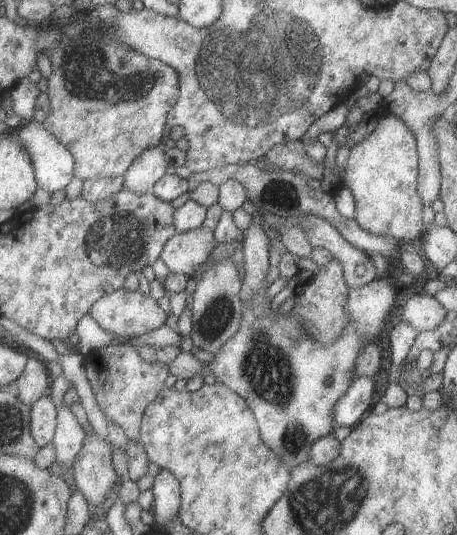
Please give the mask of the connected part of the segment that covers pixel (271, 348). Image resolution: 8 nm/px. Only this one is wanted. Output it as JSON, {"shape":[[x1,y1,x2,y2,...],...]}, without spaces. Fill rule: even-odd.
{"shape":[[252,217,251,224,244,231,245,237,245,262,244,265,244,288,243,299,243,318,240,331,232,338,222,349,216,353,216,357,209,362,204,363,194,356,192,351,188,353,179,353,176,359,170,363,171,373,178,379,189,380,196,374,207,375,210,372,216,375,216,381,225,383,230,389,238,392,251,405,252,411,256,413,256,419,259,421,259,428,263,440,272,451,277,453,280,461,286,466,295,468,301,463,308,461,310,445,321,437,333,432,334,429,334,405,340,397,344,396,354,379,356,359,358,359,361,347,368,341,376,342,377,333,384,329,386,321,384,318,390,307,392,299,397,290,397,284,387,276,372,280,359,288,350,289,345,303,345,312,349,322,341,329,339,336,330,342,327,346,317,342,314,338,308,338,301,333,299,327,302,322,291,311,286,319,275,317,277,309,270,315,266,313,270,307,270,301,266,299,266,290,264,291,264,281,270,271,270,251,268,251,268,233,264,225,260,222,260,217],[250,297,254,298,253,304,248,304]]}

